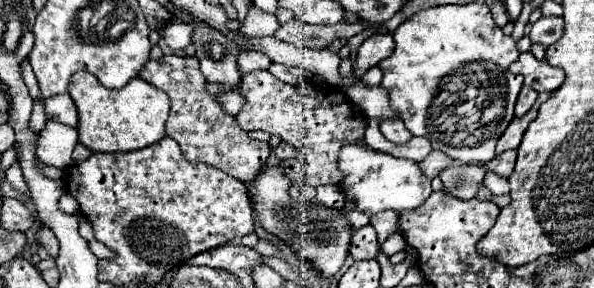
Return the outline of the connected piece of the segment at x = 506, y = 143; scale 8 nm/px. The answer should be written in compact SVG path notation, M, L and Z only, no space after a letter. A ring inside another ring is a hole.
M541 93L541 95L539 95L539 99L535 101L535 105L531 107L531 111L529 111L529 113L525 113L523 117L515 117L515 119L511 121L511 125L507 127L507 131L501 135L501 139L499 139L499 143L497 143L497 153L507 151L507 149L517 149L517 147L519 147L519 143L521 143L521 139L523 139L525 129L527 129L527 127L529 127L529 123L537 117L539 105L541 105L549 95L551 95L551 93Z

